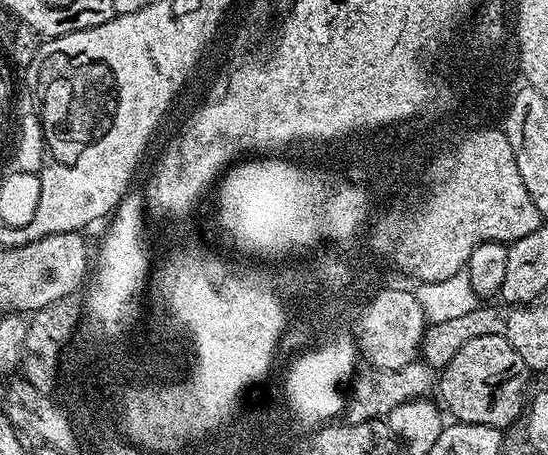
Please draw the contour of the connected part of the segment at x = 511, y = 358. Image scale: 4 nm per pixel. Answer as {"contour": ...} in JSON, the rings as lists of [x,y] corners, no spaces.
{"contour":[[[476,336],[476,340],[468,340],[468,344],[464,344],[456,356],[452,356],[452,360],[448,360],[448,364],[442,367],[436,390],[442,393],[441,405],[453,421],[505,428],[512,425],[524,409],[524,399],[527,397],[526,374],[528,368],[524,360],[520,360],[516,348],[512,348],[508,340],[503,340],[501,336]]]}

